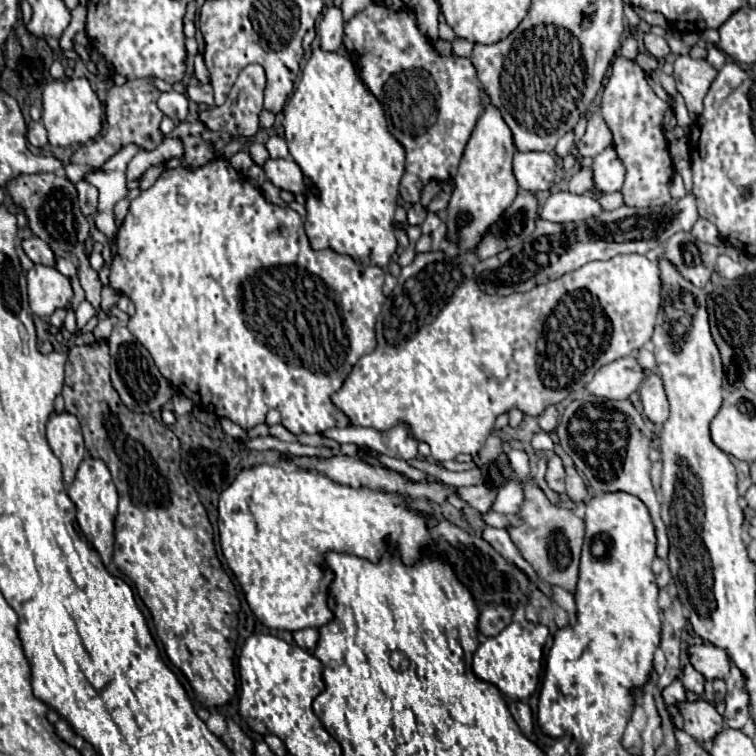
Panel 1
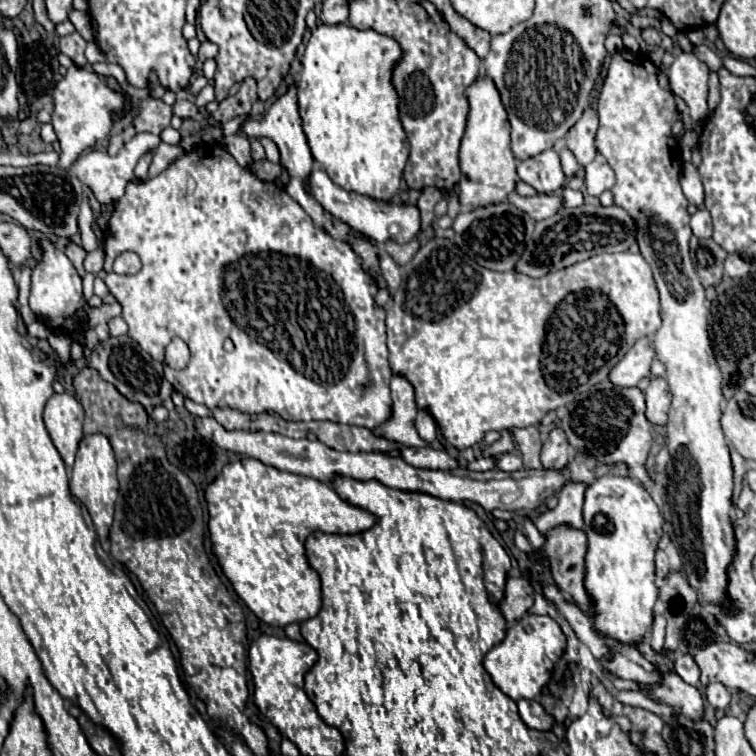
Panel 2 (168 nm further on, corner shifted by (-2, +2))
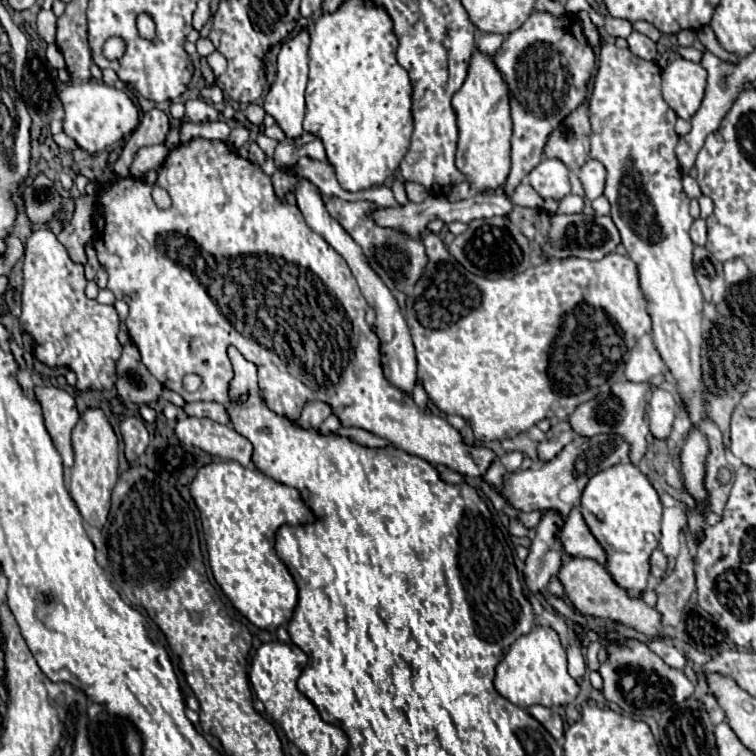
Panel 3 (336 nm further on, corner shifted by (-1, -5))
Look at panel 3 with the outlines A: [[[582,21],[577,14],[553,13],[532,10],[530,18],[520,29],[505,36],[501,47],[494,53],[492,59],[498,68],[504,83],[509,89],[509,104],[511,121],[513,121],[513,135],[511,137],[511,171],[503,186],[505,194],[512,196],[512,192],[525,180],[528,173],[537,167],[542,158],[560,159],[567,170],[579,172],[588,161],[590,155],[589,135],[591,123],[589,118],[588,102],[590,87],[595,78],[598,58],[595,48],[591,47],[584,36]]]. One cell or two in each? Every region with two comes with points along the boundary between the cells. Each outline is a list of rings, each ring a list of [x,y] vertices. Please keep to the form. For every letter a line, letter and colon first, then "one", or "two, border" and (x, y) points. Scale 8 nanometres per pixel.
A: two, border (583, 105), (575, 109), (548, 137), (543, 150), (544, 156)

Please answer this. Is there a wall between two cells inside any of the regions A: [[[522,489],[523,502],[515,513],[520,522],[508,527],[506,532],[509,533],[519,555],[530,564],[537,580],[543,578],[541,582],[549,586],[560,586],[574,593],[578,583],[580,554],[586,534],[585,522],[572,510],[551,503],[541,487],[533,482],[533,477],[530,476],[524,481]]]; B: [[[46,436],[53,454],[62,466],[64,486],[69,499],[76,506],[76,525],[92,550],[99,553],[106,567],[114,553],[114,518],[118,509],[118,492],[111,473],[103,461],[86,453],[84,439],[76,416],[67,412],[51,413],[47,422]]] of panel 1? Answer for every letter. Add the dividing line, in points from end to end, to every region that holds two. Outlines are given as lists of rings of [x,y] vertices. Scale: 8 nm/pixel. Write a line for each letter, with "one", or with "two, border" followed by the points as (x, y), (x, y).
A: one
B: two, border (86, 453), (76, 470), (68, 487)

